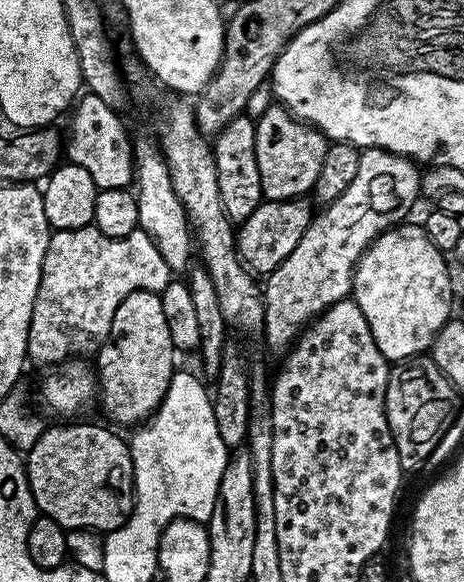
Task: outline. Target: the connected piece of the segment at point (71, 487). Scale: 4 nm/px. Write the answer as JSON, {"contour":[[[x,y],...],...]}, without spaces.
{"contour":[[[51,425],[25,453],[27,482],[36,510],[56,521],[62,529],[90,529],[106,535],[124,525],[135,506],[135,472],[130,444],[124,438],[122,441],[114,428],[103,425]]]}

